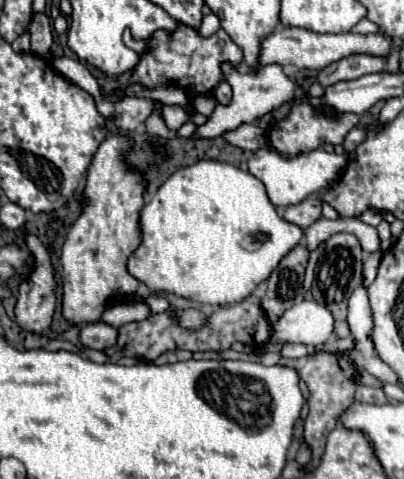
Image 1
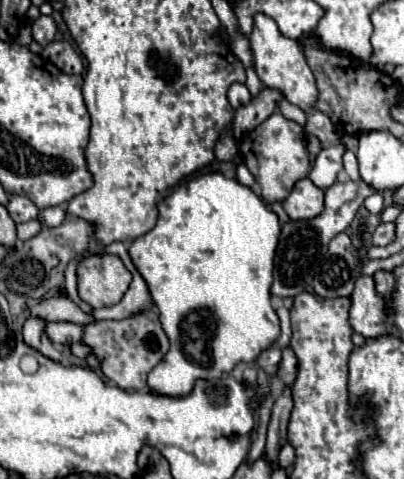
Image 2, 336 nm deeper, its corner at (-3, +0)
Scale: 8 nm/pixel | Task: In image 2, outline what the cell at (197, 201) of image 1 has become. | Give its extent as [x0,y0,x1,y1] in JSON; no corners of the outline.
[128,173,280,397]

